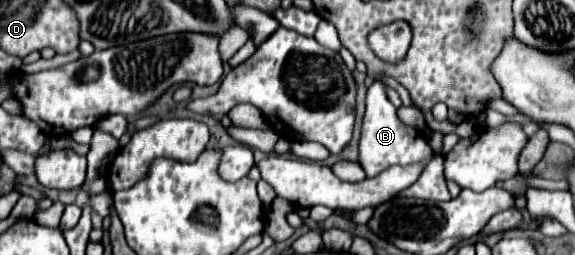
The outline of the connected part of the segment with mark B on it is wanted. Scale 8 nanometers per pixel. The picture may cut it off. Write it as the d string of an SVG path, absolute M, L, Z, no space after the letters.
M374 81L366 93L366 113L362 119L360 141L358 141L358 161L366 171L366 177L376 177L390 165L408 165L416 161L424 161L432 155L430 145L424 135L414 127L404 125L396 117L396 107L386 97L386 87L380 81Z

